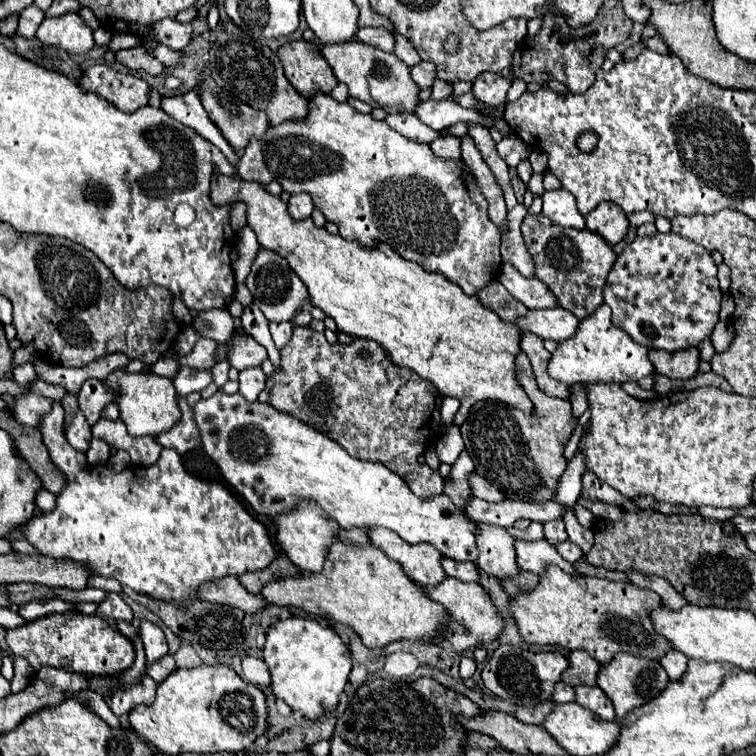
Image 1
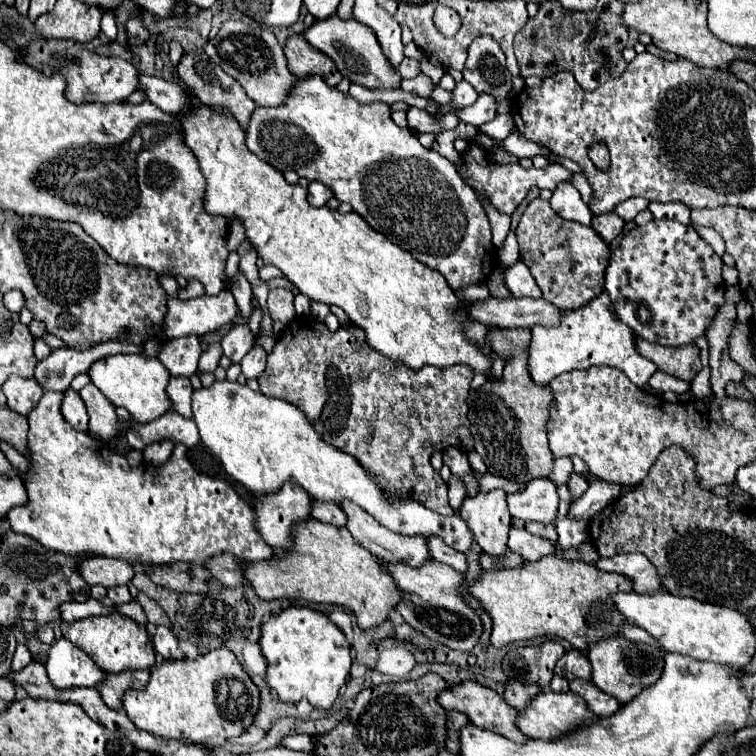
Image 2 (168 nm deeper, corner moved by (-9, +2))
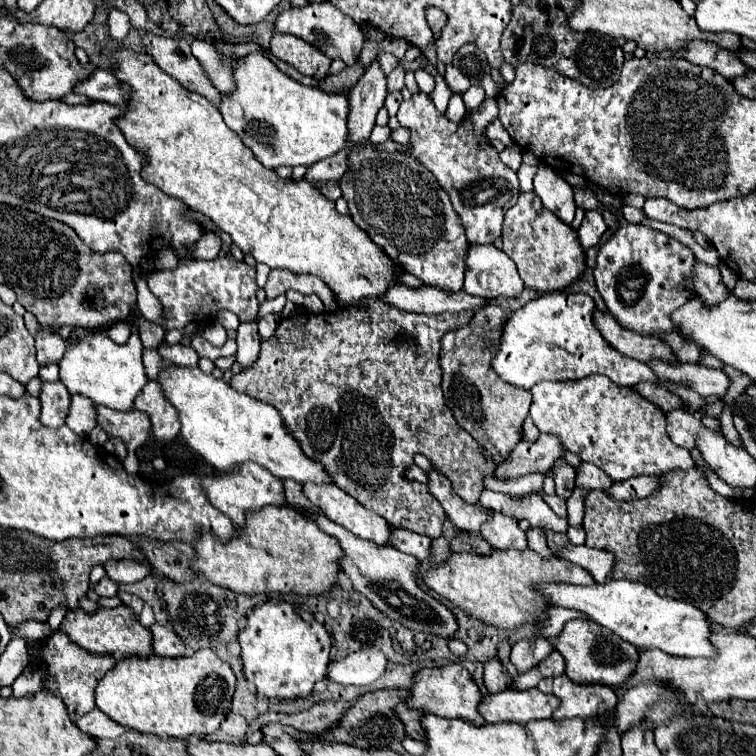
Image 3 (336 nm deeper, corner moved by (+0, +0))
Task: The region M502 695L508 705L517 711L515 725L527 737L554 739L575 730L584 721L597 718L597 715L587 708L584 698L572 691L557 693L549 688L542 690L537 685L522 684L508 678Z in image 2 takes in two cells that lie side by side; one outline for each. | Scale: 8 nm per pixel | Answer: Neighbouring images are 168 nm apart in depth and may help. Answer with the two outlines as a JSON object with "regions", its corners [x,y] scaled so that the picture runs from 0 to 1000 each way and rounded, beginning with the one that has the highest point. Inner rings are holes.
{"regions":[[[[672,897],[668,902],[664,919],[673,934],[681,937],[683,940],[689,940],[692,935],[701,929],[701,925],[704,925],[709,917],[716,915],[716,913],[716,909],[710,906],[690,905],[679,897]]],[[[725,910],[709,917],[701,929],[692,935],[692,939],[684,940],[681,959],[697,975],[733,978],[761,966],[772,954],[784,950],[790,950],[790,946],[776,937],[772,923],[757,917],[757,914],[737,917]]]]}

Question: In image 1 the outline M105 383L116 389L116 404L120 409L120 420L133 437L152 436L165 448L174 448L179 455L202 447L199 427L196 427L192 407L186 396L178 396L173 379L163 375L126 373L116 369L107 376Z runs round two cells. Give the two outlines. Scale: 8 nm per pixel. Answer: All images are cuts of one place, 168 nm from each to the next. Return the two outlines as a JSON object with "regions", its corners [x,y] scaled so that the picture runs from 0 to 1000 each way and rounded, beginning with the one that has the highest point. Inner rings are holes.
{"regions":[[[[153,488],[142,497],[139,507],[153,515],[153,534],[159,541],[159,556],[176,578],[208,578],[221,571],[241,556],[239,541],[234,530],[235,522],[229,501],[216,496],[190,493],[167,493],[167,488]]],[[[235,524],[234,530],[239,541],[241,556],[237,556],[226,569],[210,574],[205,582],[210,583],[210,587],[218,593],[230,593],[237,602],[245,602],[258,593],[267,591],[267,583],[247,525]]]]}

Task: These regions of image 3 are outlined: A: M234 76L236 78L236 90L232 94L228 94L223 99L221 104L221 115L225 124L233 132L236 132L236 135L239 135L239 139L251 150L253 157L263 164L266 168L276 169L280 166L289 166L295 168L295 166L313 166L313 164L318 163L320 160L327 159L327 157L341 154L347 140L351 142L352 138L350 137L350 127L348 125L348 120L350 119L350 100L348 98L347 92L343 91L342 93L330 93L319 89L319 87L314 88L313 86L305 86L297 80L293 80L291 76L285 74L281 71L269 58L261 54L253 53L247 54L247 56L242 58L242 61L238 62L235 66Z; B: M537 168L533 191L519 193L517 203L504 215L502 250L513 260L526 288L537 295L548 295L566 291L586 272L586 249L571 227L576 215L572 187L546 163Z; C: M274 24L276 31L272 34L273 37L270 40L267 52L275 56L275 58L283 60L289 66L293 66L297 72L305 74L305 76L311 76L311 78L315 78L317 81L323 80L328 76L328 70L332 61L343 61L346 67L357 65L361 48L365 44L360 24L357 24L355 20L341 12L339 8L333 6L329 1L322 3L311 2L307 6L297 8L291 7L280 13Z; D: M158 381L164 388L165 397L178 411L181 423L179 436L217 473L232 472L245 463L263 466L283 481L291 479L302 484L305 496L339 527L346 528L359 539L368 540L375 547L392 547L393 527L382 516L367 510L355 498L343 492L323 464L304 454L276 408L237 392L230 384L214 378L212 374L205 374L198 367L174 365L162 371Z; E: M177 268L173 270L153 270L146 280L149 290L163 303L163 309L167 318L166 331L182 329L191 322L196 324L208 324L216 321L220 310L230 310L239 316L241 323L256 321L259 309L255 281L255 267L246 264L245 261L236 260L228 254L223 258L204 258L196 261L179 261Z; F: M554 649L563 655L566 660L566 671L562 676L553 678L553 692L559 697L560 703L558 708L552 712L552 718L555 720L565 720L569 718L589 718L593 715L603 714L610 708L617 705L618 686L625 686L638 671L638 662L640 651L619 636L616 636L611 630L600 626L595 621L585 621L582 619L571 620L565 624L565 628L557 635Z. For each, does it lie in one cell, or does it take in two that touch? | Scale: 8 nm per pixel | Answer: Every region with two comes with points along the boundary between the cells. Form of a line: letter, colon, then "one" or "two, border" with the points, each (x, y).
A: one
B: two, border (532, 192), (548, 210), (570, 225)
C: two, border (276, 31), (292, 34), (304, 39), (331, 61)
D: two, border (333, 483), (305, 482), (302, 485)
E: one
F: two, border (564, 674), (581, 685), (604, 683), (616, 688)

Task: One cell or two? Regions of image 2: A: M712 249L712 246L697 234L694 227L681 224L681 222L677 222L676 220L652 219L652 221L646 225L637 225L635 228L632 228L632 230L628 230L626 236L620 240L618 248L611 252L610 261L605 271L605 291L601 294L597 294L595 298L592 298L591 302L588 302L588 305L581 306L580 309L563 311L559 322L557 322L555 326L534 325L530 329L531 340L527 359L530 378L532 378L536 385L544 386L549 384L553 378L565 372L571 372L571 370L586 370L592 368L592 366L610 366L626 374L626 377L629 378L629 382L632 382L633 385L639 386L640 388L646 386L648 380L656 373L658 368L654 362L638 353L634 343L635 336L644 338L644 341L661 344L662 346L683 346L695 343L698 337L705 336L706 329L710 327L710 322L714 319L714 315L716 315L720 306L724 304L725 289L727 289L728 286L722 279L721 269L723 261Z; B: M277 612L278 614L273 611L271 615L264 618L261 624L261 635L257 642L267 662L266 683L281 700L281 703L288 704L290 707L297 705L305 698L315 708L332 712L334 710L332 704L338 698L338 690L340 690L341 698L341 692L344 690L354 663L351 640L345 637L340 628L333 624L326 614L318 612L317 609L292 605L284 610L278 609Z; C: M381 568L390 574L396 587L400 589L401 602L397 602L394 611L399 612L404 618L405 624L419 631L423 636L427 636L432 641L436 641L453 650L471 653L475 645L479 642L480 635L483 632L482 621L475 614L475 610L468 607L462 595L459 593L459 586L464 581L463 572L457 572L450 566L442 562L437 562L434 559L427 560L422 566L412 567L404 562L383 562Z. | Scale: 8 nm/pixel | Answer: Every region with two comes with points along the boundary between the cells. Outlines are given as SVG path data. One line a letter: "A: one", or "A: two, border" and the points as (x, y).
A: two, border (605, 291), (619, 319), (635, 335)
B: one
C: one

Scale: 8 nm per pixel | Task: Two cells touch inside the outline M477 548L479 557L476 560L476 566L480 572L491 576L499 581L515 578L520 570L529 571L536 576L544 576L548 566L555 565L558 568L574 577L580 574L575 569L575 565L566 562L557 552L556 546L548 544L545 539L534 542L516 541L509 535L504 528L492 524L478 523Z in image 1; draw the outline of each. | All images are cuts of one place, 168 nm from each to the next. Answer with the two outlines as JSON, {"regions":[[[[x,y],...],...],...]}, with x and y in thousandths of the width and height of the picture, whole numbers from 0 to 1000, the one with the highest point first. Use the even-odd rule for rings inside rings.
{"regions":[[[[632,692],[631,725],[634,737],[630,749],[635,757],[649,762],[660,769],[681,765],[687,761],[688,753],[684,747],[681,716],[667,698],[651,693]]],[[[721,713],[706,717],[681,716],[681,728],[688,754],[700,755],[716,763],[720,762],[725,749],[734,747],[755,762],[767,762],[761,747],[749,743],[737,730],[735,722],[725,720]]]]}

